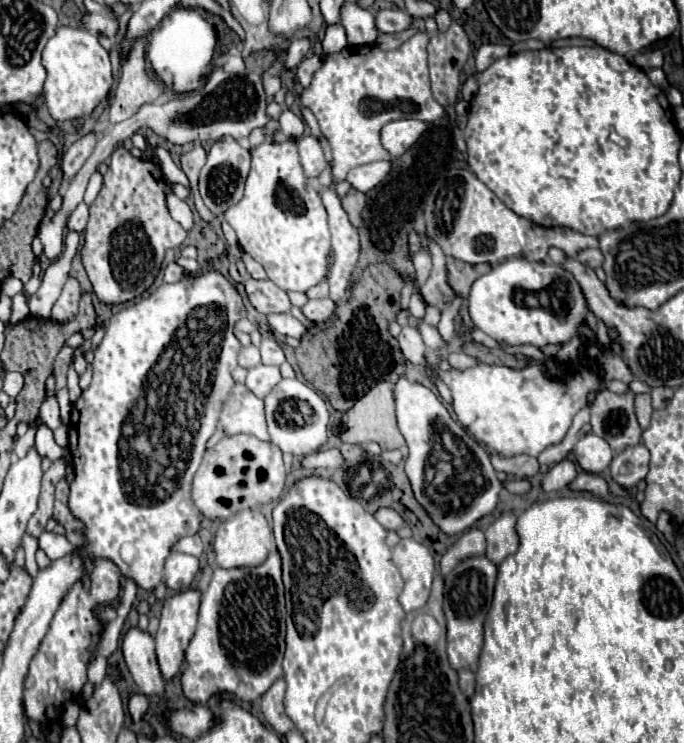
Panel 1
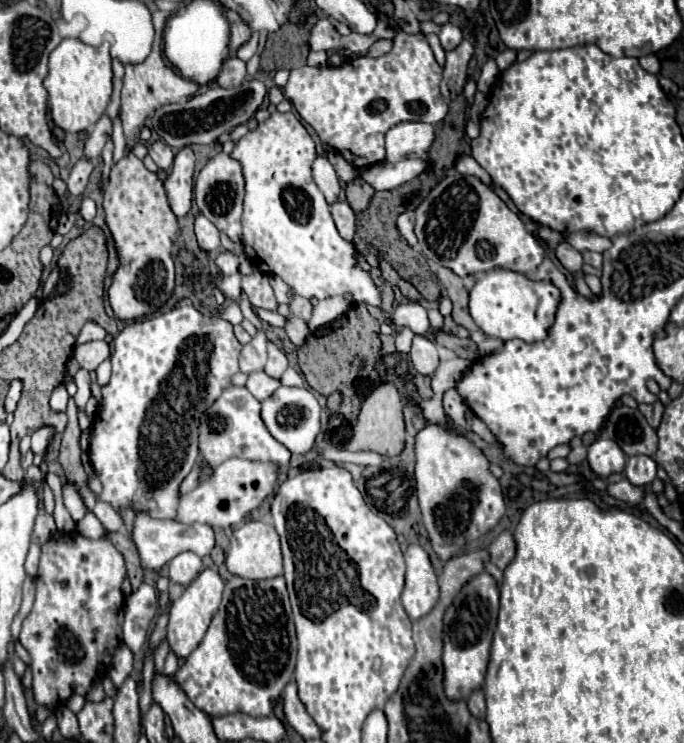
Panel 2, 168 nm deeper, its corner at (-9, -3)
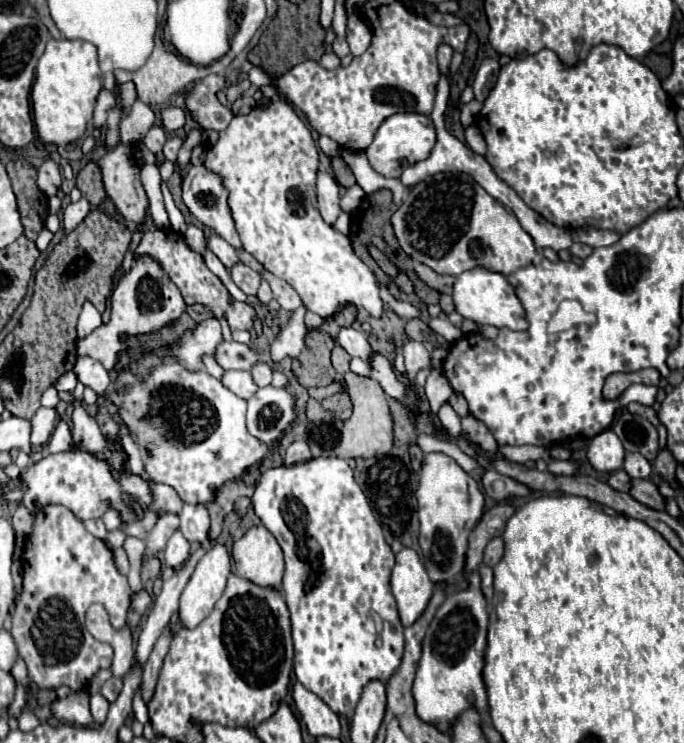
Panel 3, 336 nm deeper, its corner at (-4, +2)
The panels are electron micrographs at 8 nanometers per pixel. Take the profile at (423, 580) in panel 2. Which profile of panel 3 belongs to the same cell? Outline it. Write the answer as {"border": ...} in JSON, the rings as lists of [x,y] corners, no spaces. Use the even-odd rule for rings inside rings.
{"border":[[[403,548],[391,572],[391,586],[395,586],[397,610],[403,626],[411,626],[427,608],[433,594],[433,582],[427,576],[419,554],[411,548]]]}

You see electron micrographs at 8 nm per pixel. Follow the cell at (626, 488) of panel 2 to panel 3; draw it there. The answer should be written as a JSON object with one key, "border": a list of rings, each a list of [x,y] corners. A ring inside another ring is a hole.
{"border":[[[633,480],[631,492],[637,502],[651,506],[653,510],[665,510],[665,498],[659,494],[657,486],[651,480]]]}

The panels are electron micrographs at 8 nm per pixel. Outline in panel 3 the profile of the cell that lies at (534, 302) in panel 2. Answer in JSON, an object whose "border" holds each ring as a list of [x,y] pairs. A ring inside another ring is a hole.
{"border":[[[473,268],[473,270],[459,274],[453,284],[453,302],[455,302],[455,310],[463,318],[469,318],[479,326],[491,324],[497,328],[511,328],[511,330],[527,328],[525,310],[513,292],[513,286],[507,282],[503,274],[497,274],[485,268]]]}

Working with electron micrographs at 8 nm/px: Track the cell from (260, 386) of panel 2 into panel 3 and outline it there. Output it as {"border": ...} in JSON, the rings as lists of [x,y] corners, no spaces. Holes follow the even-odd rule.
{"border":[[[227,370],[221,378],[223,386],[227,390],[231,390],[233,394],[237,394],[239,398],[243,400],[249,400],[255,392],[257,392],[257,386],[251,378],[251,372],[243,372],[243,370]]]}

